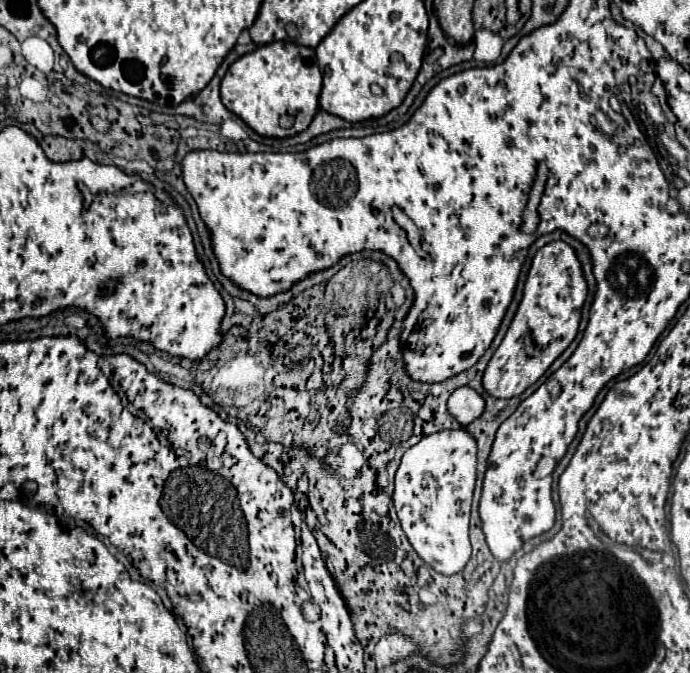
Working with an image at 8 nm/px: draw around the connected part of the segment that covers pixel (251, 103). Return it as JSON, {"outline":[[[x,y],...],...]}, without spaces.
{"outline":[[[275,41],[269,45],[261,45],[249,55],[243,55],[229,67],[221,81],[221,101],[223,105],[241,117],[255,133],[263,137],[293,137],[309,127],[313,121],[313,115],[319,111],[319,93],[323,87],[321,79],[321,69],[317,65],[315,51],[303,45],[297,45],[293,41]]]}

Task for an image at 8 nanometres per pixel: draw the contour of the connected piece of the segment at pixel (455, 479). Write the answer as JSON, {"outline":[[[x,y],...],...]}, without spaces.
{"outline":[[[445,429],[407,449],[395,473],[393,503],[417,555],[441,575],[465,569],[471,557],[469,511],[477,471],[477,441],[467,429]]]}

